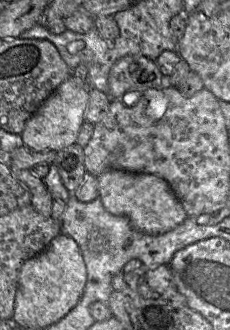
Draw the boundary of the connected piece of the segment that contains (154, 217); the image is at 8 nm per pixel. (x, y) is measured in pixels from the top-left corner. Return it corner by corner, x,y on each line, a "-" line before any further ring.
110,169
97,176
98,197
104,208
113,215
124,216
139,231
158,235
173,230
186,218
185,210
168,183
152,173

